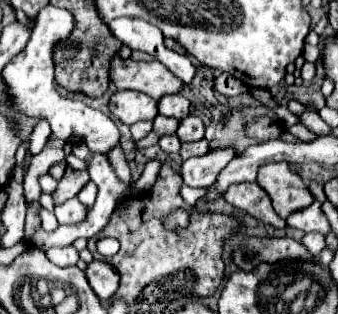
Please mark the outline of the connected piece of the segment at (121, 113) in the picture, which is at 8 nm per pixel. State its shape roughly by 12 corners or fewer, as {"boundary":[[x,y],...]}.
{"boundary":[[143,92],[111,94],[109,110],[123,124],[157,116],[157,102]]}

